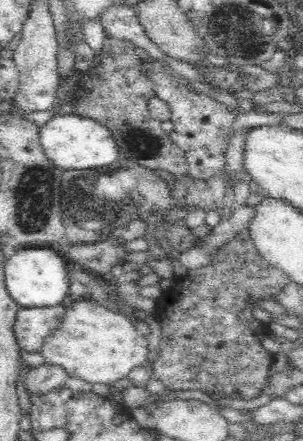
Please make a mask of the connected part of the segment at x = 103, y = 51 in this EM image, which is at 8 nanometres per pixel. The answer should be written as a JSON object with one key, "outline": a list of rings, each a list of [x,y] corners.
{"outline":[[[109,33],[105,34],[105,41],[102,41],[102,45],[98,45],[98,49],[94,49],[94,57],[90,57],[87,71],[73,68],[66,79],[59,81],[58,77],[54,93],[58,101],[55,101],[55,105],[74,105],[74,109],[69,114],[87,117],[106,126],[110,136],[116,141],[114,147],[118,148],[118,157],[134,161],[152,171],[164,170],[175,179],[184,176],[188,169],[184,151],[172,141],[168,132],[162,130],[161,121],[152,118],[149,112],[149,101],[157,95],[157,85],[154,85],[152,80],[152,58],[144,49],[133,43],[123,40],[121,37],[112,37]]]}

